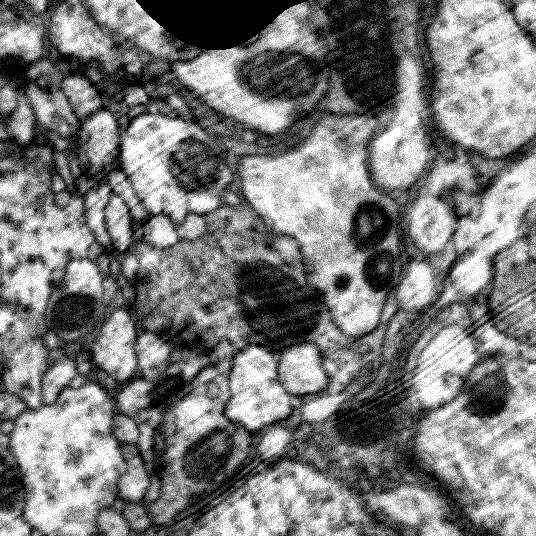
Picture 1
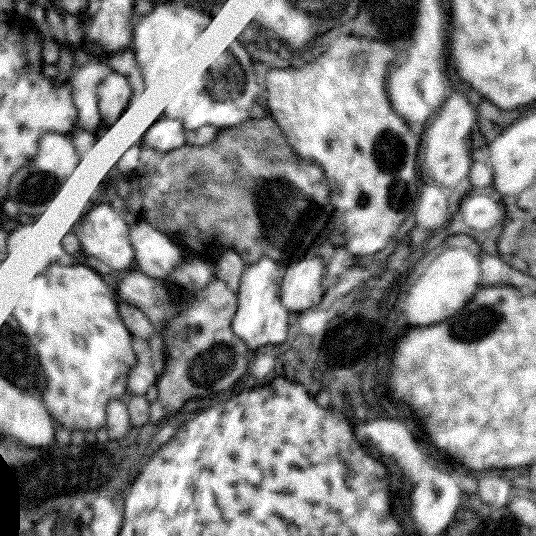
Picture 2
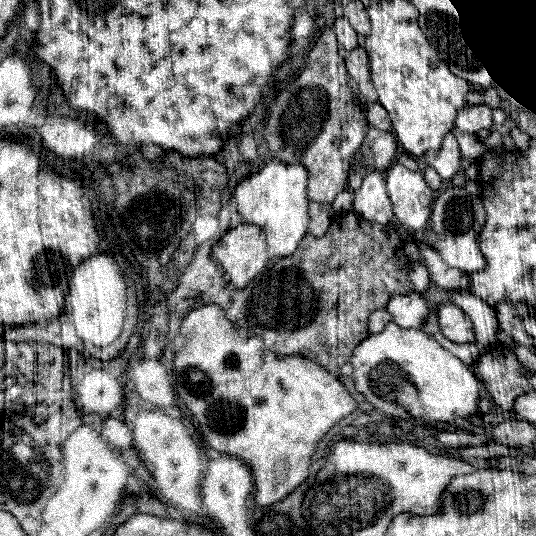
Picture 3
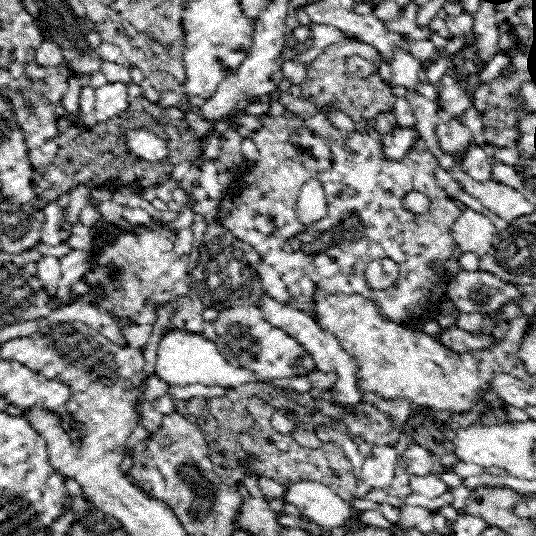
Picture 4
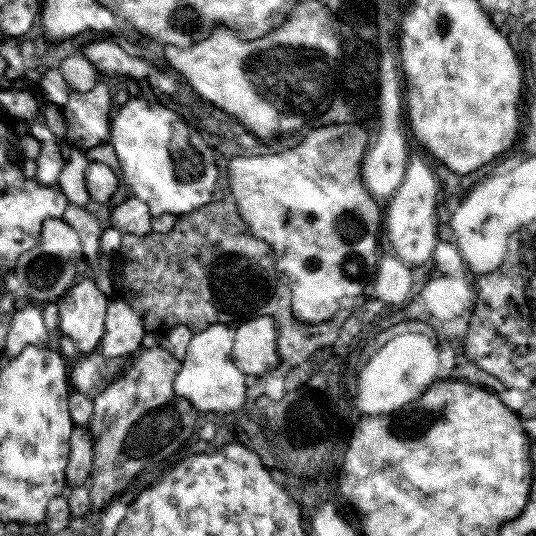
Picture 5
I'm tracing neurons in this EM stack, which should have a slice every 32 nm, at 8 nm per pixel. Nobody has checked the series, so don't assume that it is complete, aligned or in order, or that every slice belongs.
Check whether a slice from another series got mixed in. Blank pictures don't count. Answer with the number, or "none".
4

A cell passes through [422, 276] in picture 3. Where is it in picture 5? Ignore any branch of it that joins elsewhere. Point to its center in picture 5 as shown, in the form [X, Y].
[110, 242]

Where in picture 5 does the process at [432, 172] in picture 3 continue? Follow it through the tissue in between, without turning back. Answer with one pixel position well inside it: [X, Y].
[51, 317]

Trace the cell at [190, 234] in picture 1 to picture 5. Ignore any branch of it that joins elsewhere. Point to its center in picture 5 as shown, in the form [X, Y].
[162, 225]

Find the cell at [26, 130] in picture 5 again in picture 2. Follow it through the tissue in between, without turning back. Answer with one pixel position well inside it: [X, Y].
[65, 63]

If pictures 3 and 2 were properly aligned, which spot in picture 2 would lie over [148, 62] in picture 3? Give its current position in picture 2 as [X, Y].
[294, 473]

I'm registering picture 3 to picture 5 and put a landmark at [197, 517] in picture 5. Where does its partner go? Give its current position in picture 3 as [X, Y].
[203, 60]

